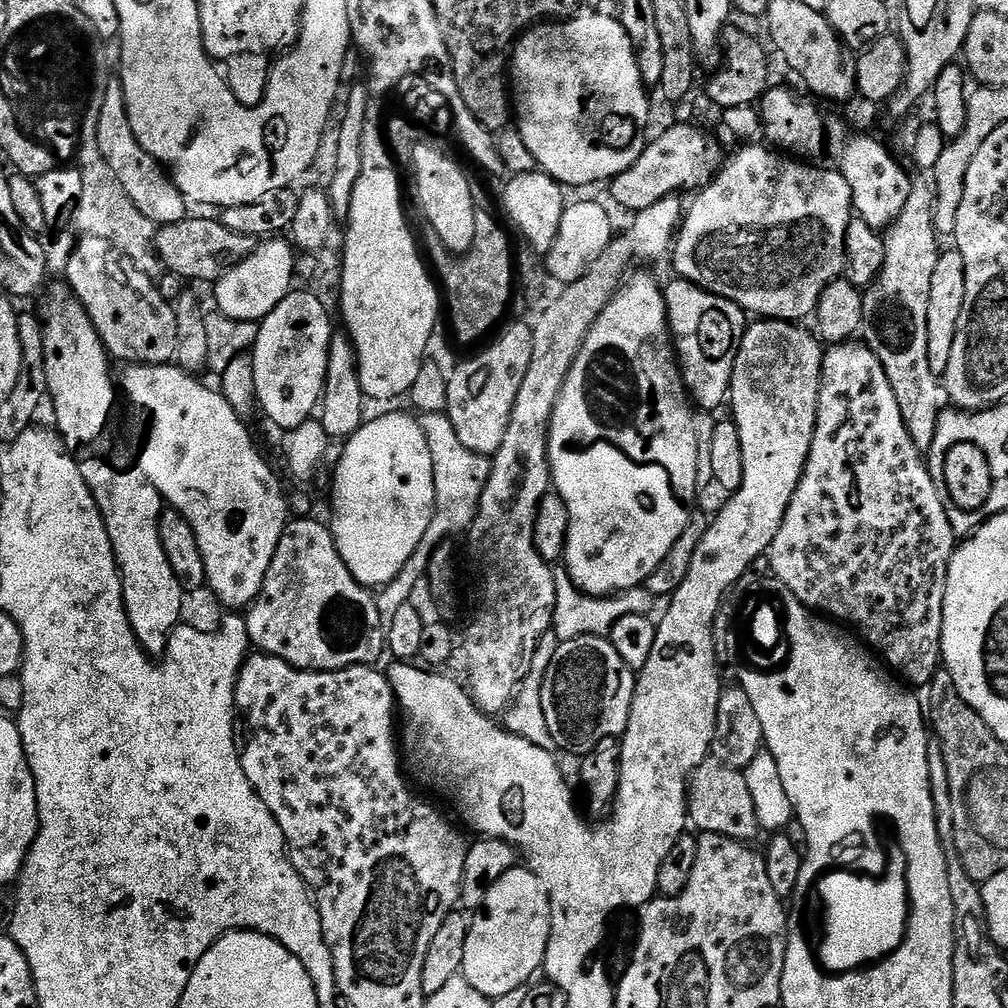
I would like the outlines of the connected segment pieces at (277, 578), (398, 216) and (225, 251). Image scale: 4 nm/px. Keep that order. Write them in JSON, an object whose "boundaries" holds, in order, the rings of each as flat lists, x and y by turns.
{"boundaries":[[[294,518,291,519,284,528,282,538,278,542,278,550,274,554,274,562,270,562,270,570,266,570,266,578,262,582,262,590,256,599,252,601,246,612,248,621,248,638,253,649,259,650,261,653,269,656,276,656,280,660,285,660,293,668,299,668,305,672,337,672,339,668,353,668,356,664,365,666,375,665,376,659,386,652,386,628,382,623,378,614,378,606,376,605,376,597,364,585,359,584,354,578,354,574,350,574,350,570,346,566,346,562,342,562,342,558,338,554,338,546,332,537,331,527,324,525,313,518]],[[365,167,354,186,354,198,350,202,346,223,348,228,344,232,344,269,340,274,338,312,344,315,343,327,356,348,356,365,360,371,362,390,369,401,407,397,429,355,428,343,436,328,436,315,442,312,442,296,422,256,420,261,416,253,418,240,412,237,404,221,404,208,400,205,400,180,390,169]],[[189,218,177,224,165,224,157,231,155,242,156,254,167,271,169,268,176,276,185,276,188,280,209,280,209,282,221,280,234,265,241,264,246,259,253,247,253,241,249,237,232,232,216,218,212,220]]]}

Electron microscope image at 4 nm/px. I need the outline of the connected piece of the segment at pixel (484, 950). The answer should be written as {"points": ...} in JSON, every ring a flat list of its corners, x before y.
{"points":[[527,866,506,870,488,887,483,907,471,917,462,969,464,980,478,994,489,998,519,993,533,979,531,976,544,967,551,921,546,886]]}

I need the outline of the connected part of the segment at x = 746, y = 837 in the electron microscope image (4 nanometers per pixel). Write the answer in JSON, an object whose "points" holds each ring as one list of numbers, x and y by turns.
{"points":[[711,758,701,762,688,781,688,818,693,825,697,824,700,827,701,833,713,832,745,842,752,842,752,839,758,834,761,835,762,832,758,822,758,813,754,811,754,801,751,800,750,790,746,787,743,771]]}

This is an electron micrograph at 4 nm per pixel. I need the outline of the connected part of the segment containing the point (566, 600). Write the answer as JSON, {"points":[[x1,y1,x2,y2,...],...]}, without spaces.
{"points":[[563,566,553,567,554,574,554,614,551,631,555,632,557,641,563,642,582,638,583,636,607,637,618,618,626,618,626,614,648,616,651,613,654,597,648,593,647,587,631,588,611,596,589,596,581,592,568,577,568,569]]}

